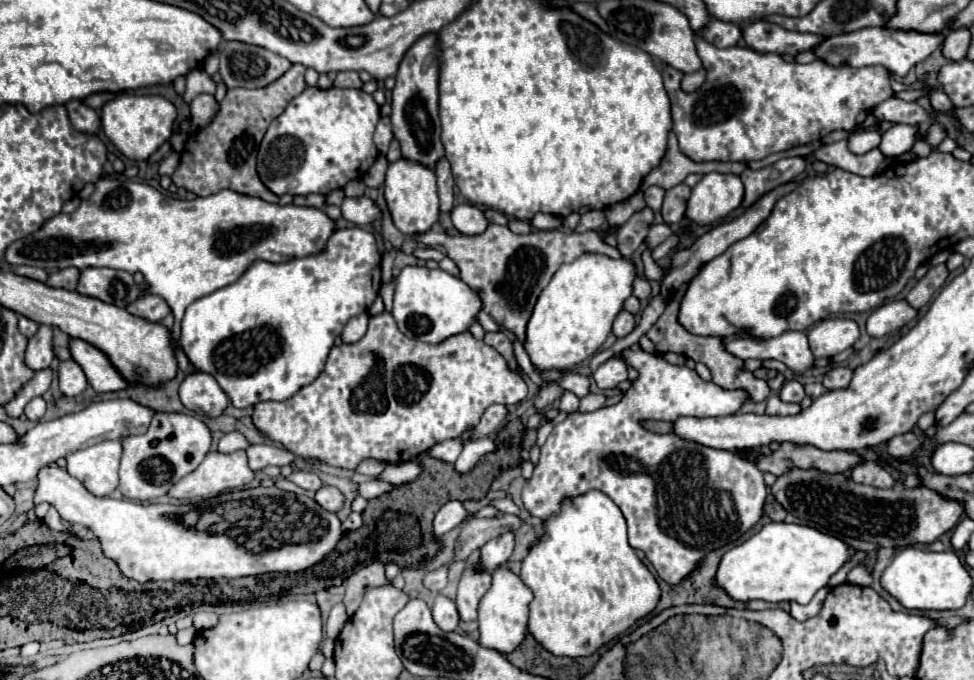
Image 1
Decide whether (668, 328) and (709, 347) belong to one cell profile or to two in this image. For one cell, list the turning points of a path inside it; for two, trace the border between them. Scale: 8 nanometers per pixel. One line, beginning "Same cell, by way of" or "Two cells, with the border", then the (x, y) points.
Same cell, by way of (685, 340)

